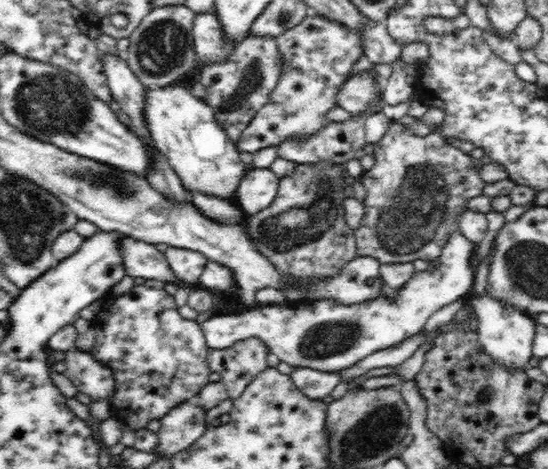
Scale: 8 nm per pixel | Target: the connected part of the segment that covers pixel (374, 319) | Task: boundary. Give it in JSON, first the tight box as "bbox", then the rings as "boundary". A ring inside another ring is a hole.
{"bbox":[201,232,475,373],"boundary":[[[453,232],[445,247],[442,248],[443,255],[437,259],[431,271],[425,273],[413,273],[407,283],[402,284],[395,301],[390,302],[385,295],[377,300],[366,301],[365,304],[339,304],[335,300],[300,300],[295,305],[275,304],[273,307],[259,307],[247,313],[240,314],[215,314],[201,323],[206,344],[209,348],[223,349],[247,338],[259,338],[265,342],[268,349],[277,355],[279,361],[288,363],[291,367],[310,367],[317,371],[329,373],[347,369],[357,363],[365,356],[381,351],[387,347],[396,346],[407,338],[412,338],[423,330],[428,319],[441,307],[448,306],[454,302],[463,303],[472,290],[475,275],[471,257],[475,247],[461,234]]]}

